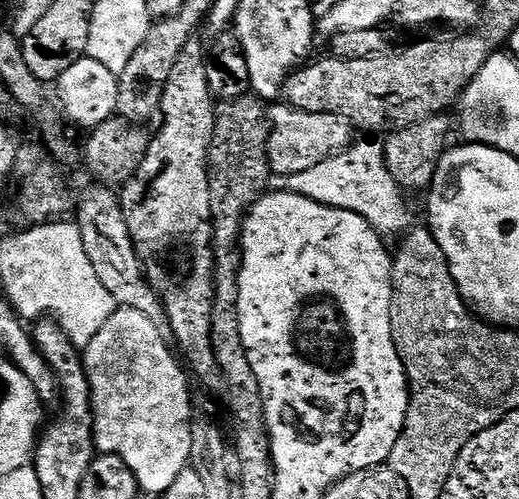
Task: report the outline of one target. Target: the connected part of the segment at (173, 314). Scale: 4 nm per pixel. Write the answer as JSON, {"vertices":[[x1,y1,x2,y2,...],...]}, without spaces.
{"vertices":[[197,36,190,37,187,48,179,56,179,60,175,64,175,68,171,68,171,76,167,88,163,92,163,100,159,111,160,117,165,117,161,122,161,131,154,133,149,141,147,156,143,156,143,164,139,164,139,168,129,181,120,187,119,197,121,200,121,211,123,212,123,220,127,224,127,232,131,232,131,240,133,247,137,253,138,260,141,261,141,269,145,271,145,281,149,287,157,293,157,299,160,300,162,308,165,310,167,320,171,324,171,332,173,333,173,342,176,349,183,355,184,361,189,361,188,369,197,373,197,378,209,390,220,391,223,386,221,377,221,369,219,368,219,360,215,358,213,351,213,336,211,330,211,314,213,312,213,217,211,216,211,188,209,187,209,145,213,139,213,129,217,123,218,107,215,105,215,99,211,88,207,84,207,54,201,51,202,39]]}

